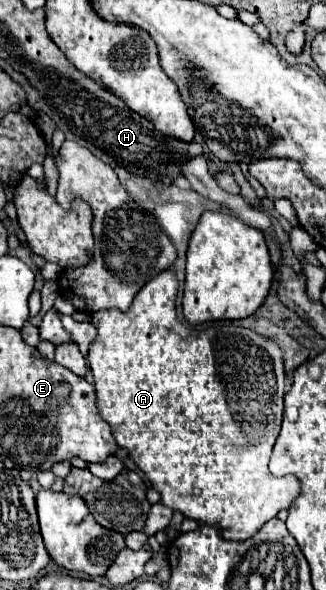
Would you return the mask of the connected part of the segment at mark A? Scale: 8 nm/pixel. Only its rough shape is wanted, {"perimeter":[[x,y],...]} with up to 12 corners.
{"perimeter":[[163,271],[101,309],[97,411],[161,503],[227,541],[271,477],[281,349],[177,319]]}

